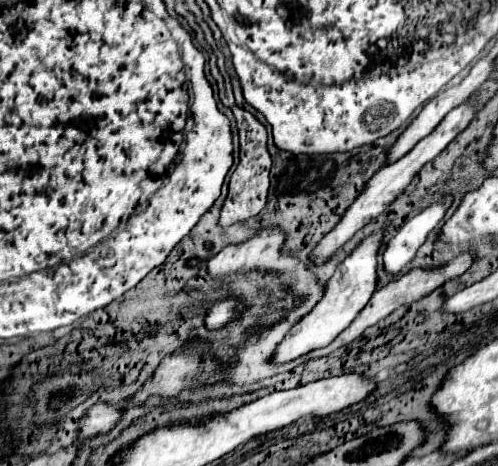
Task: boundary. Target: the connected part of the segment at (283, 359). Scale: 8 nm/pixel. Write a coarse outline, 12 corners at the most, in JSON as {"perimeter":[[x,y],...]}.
{"perimeter":[[383,233],[337,267],[317,305],[273,349],[287,363],[327,347],[375,291]]}

